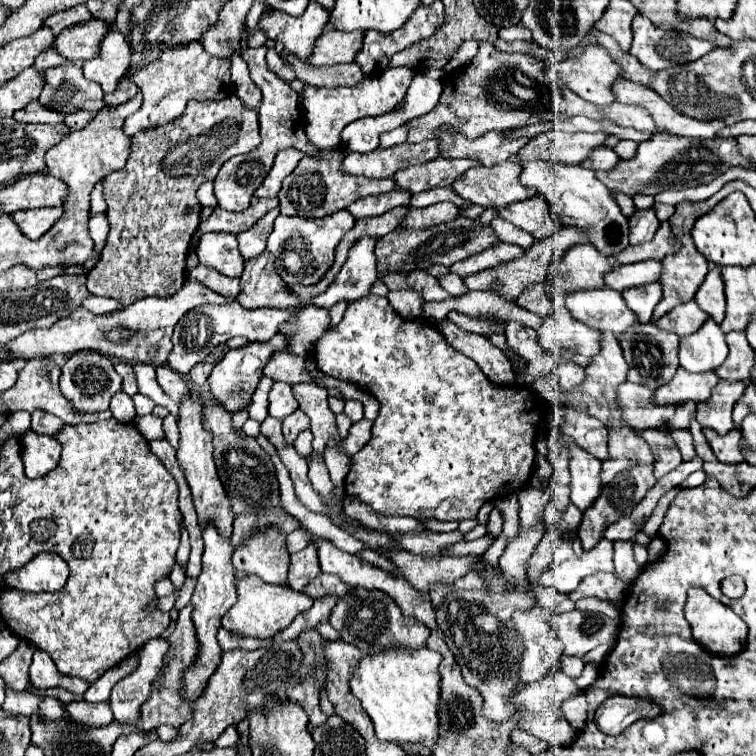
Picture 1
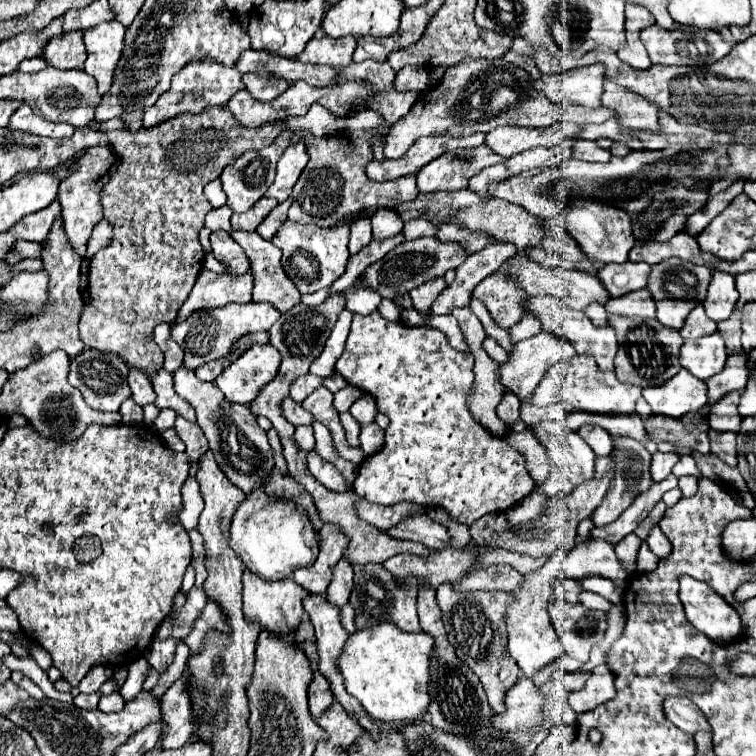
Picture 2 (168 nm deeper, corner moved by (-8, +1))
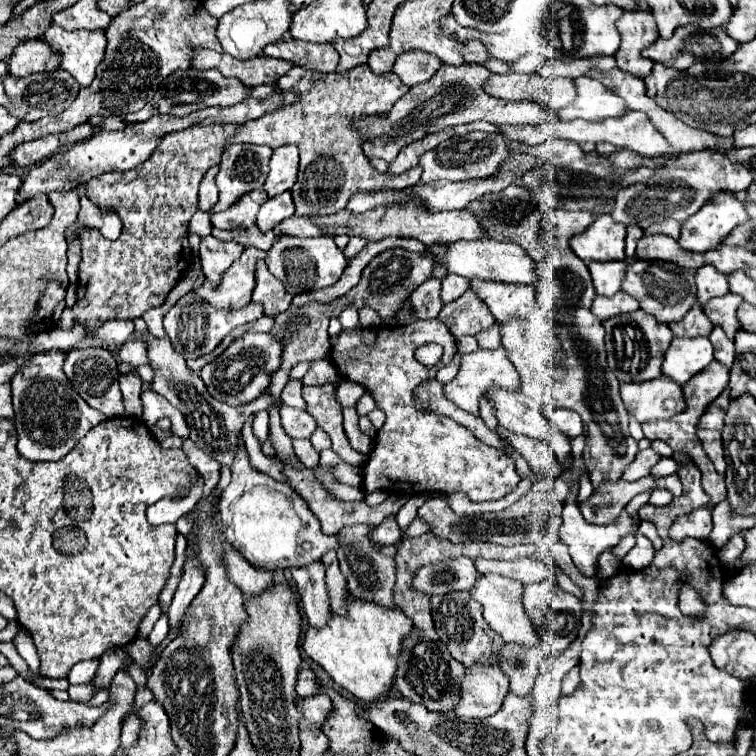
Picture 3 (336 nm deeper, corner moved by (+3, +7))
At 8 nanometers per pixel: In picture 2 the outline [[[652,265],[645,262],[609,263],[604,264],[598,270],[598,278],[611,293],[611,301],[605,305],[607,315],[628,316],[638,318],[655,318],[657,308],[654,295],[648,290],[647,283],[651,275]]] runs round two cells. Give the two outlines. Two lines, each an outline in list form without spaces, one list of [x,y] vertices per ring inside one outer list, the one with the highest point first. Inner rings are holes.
[[[645,262],[609,263],[598,270],[598,278],[610,291],[611,297],[624,296],[634,290],[646,288],[651,275],[652,265]]]
[[[647,287],[624,296],[612,297],[604,308],[607,315],[638,318],[655,318],[657,313],[654,295],[651,295]]]

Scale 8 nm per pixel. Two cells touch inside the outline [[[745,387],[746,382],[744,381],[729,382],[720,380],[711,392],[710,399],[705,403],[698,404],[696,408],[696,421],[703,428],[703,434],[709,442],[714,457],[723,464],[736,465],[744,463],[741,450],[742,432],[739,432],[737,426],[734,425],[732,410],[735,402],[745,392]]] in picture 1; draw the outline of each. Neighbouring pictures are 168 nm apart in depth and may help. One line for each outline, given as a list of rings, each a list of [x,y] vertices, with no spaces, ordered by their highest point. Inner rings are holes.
[[[720,380],[711,392],[710,399],[697,405],[696,421],[702,428],[712,429],[719,435],[732,431],[732,428],[737,427],[732,419],[733,406],[745,392],[745,387],[744,381]]]
[[[737,427],[732,428],[726,435],[719,435],[712,429],[703,428],[703,434],[718,461],[728,465],[744,463],[741,450],[742,432],[739,432]]]

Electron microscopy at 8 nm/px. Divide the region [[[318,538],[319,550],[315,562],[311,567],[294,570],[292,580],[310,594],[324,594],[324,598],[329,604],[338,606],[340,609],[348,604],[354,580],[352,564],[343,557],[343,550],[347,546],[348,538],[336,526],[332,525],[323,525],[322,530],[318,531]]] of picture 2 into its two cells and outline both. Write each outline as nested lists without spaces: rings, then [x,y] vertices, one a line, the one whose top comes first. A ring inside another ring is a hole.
[[[323,525],[318,531],[319,550],[311,567],[293,571],[292,580],[310,594],[324,594],[333,578],[333,569],[341,561],[348,538],[336,526]]]
[[[342,557],[341,561],[333,569],[333,578],[327,587],[327,591],[324,592],[325,600],[329,604],[338,606],[339,609],[348,604],[353,580],[352,564]]]

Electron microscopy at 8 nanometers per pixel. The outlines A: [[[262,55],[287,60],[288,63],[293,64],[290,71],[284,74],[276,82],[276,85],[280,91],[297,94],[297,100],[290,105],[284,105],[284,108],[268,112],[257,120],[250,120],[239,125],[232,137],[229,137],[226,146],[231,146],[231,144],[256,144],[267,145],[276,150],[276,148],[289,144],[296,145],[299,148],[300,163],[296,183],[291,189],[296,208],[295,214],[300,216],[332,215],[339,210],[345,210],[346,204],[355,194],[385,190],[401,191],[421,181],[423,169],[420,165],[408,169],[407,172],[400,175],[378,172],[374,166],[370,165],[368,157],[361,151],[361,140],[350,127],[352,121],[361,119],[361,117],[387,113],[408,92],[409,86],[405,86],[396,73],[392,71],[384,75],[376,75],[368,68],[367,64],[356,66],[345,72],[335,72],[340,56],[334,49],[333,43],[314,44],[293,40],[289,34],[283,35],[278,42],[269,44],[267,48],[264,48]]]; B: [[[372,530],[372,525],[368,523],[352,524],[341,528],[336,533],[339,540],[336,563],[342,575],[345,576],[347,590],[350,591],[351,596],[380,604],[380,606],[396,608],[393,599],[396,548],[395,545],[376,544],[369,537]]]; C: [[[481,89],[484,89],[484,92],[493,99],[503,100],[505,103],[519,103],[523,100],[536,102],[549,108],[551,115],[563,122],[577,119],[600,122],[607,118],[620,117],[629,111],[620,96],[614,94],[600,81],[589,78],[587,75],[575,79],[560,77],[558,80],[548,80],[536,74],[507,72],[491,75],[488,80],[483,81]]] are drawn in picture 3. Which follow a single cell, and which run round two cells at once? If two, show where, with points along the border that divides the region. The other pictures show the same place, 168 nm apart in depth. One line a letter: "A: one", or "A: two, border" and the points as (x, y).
A: two, border (293, 65), (322, 72), (334, 71)
B: one
C: two, border (575, 79), (575, 98), (566, 106), (549, 109)

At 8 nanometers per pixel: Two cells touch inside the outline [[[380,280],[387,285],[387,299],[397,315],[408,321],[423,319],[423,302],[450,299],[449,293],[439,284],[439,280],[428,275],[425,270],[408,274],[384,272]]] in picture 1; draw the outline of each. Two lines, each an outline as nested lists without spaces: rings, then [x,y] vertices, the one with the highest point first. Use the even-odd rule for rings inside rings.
[[[416,270],[408,274],[384,272],[380,277],[380,280],[391,291],[414,289],[420,294],[423,302],[450,299],[449,293],[439,284],[438,278],[428,275],[425,270]]]
[[[414,289],[389,290],[387,299],[397,315],[408,321],[423,319],[423,299]]]

